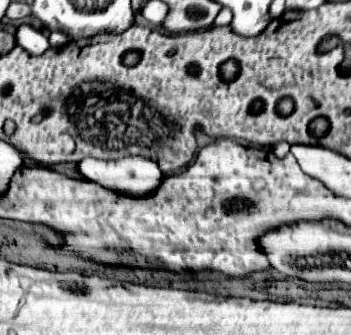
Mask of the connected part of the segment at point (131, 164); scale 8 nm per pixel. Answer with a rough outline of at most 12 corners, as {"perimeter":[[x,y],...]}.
{"perimeter":[[143,156],[85,158],[87,180],[127,196],[147,196],[163,178]]}

